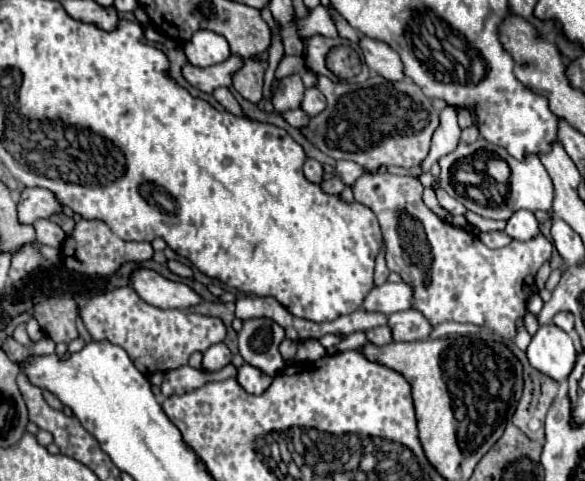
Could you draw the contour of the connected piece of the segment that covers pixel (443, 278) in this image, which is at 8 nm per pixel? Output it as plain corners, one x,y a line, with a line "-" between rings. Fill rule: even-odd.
387,172
363,174
353,186
355,202
365,204
373,210
379,220
383,240
387,246
387,268
397,272
405,284
413,288
411,308
425,314
431,326
441,322
461,322
461,324
475,324
479,328
491,330
501,338
515,340
517,336
517,322
527,312
527,300
535,294
535,276
539,268
549,262
553,246
545,236
537,236
527,242
513,240
505,248
487,248
479,238
463,228
455,228
449,222
437,218
423,202
423,186
417,178
409,176
393,176

